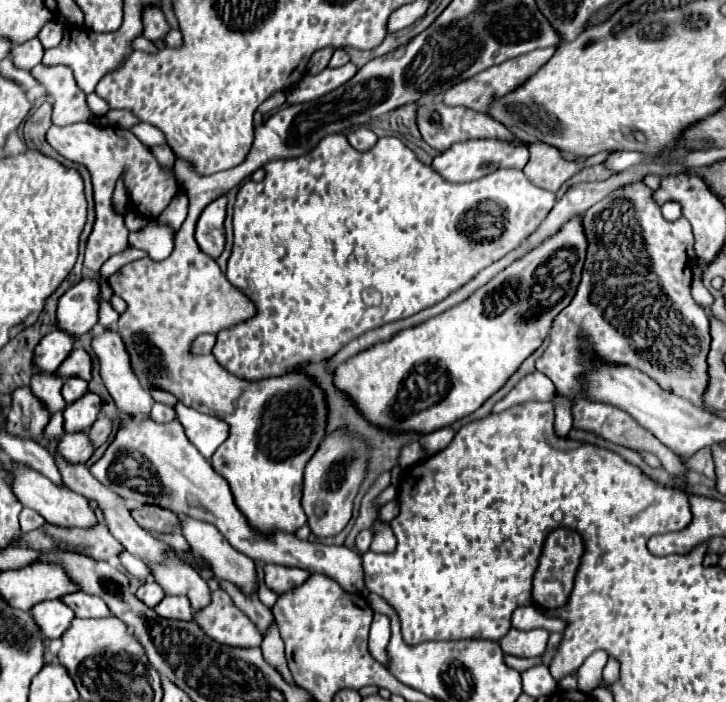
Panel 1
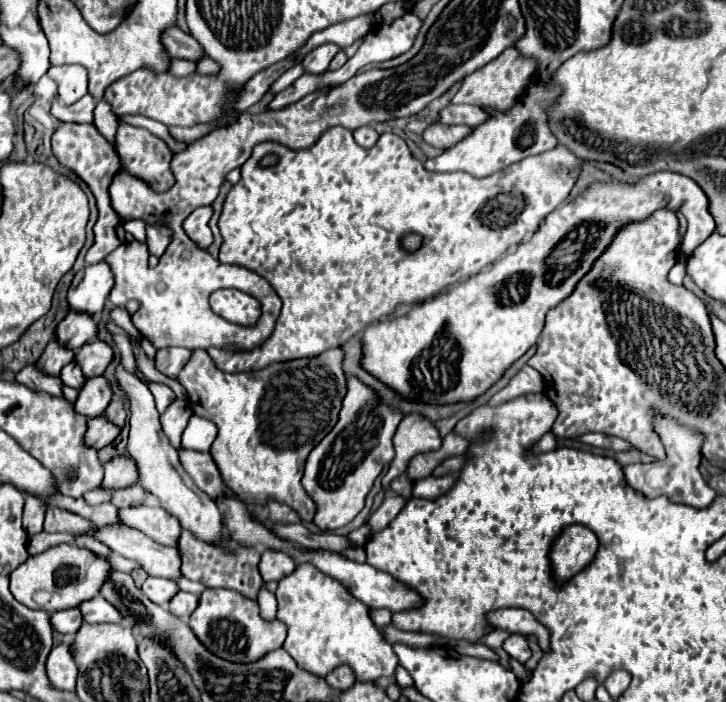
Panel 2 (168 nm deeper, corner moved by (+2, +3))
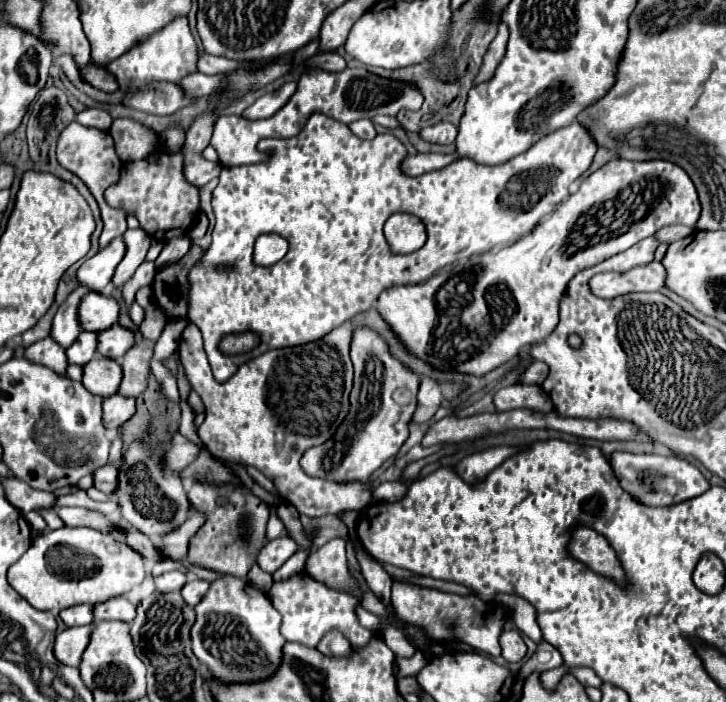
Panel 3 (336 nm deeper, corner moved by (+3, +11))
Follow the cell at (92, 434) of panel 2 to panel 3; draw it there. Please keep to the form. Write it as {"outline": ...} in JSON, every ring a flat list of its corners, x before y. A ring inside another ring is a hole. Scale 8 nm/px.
{"outline":[[113,394,103,402,103,422,109,430,117,430,135,414,135,398]]}

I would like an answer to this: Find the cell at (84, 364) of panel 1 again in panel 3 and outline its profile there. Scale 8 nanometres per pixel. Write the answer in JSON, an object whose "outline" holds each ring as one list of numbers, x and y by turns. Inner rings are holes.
{"outline":[[119,324,111,326,109,330,99,332,99,348,97,356,107,356,107,358,121,358,135,342,135,334]]}

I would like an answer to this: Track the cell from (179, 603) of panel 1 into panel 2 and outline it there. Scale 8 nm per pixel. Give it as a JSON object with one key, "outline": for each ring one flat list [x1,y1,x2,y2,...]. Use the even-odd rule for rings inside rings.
{"outline":[[178,592,170,602,168,602,168,610,170,610,170,614,174,614,174,616,190,616,194,610,196,610,196,606,198,606,198,596,194,596,194,594,190,594,190,592]]}

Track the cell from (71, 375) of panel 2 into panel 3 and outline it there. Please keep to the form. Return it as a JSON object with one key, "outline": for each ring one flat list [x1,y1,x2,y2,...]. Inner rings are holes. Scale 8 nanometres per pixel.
{"outline":[[81,332,77,340,67,348,69,364,81,364,85,366,91,358,95,358,97,350,97,332]]}

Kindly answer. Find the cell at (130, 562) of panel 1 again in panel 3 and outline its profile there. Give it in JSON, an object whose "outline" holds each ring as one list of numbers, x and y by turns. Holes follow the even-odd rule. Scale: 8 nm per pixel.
{"outline":[[41,509,38,512,42,515,47,523,49,530,56,530,64,526,63,521,59,518,53,509]]}

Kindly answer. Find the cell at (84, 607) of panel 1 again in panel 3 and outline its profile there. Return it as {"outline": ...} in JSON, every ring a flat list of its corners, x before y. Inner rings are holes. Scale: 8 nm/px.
{"outline":[[119,596,117,600,95,604,93,614,95,614,95,620,123,620,123,622,133,622,137,616,135,606,123,596]]}

